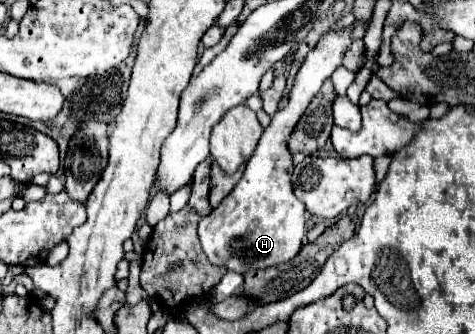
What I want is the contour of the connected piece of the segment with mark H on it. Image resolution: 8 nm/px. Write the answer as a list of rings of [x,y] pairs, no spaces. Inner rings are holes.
[[[354,21],[348,27],[328,31],[316,47],[306,55],[300,71],[294,77],[294,85],[284,99],[284,105],[272,117],[272,123],[264,129],[262,139],[246,163],[244,175],[222,203],[208,213],[200,225],[198,235],[202,249],[210,263],[226,267],[236,273],[246,273],[248,269],[266,269],[290,261],[302,247],[302,237],[306,231],[304,211],[306,205],[294,195],[292,189],[292,153],[288,149],[288,139],[296,131],[300,117],[306,107],[320,91],[322,83],[332,77],[332,73],[342,65],[342,59],[356,39],[364,39],[370,29],[370,21]]]

